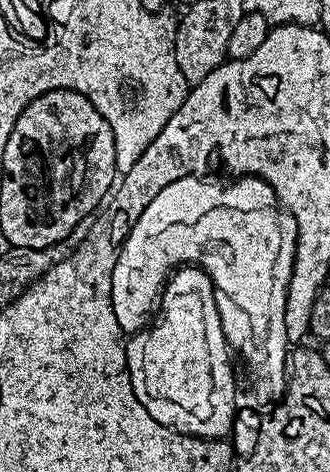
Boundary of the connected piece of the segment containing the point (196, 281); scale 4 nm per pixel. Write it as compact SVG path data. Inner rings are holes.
M183 265L171 272L168 280L163 285L161 292L161 306L157 314L152 318L150 324L143 328L142 331L136 331L134 335L126 340L127 345L127 368L131 374L131 384L133 393L137 393L137 401L145 405L149 417L161 425L171 427L174 431L180 431L182 435L195 435L199 439L221 439L230 436L231 422L235 419L235 375L231 372L231 355L227 335L223 332L224 316L219 315L219 303L214 283L207 276L207 272L198 265Z

